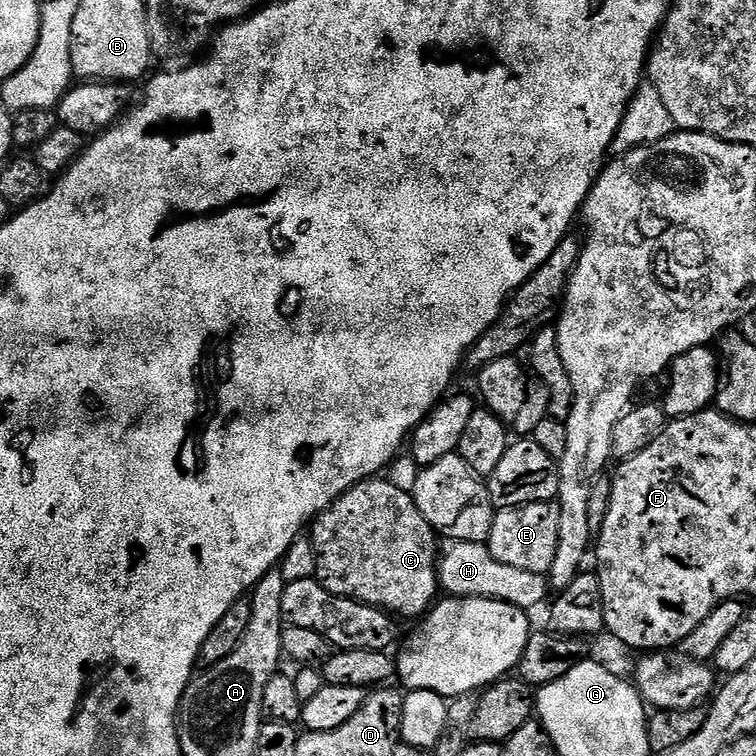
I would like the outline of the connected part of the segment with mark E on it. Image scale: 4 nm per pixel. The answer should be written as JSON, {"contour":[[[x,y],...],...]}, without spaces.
{"contour":[[[523,504],[517,508],[501,508],[493,515],[492,529],[487,538],[490,554],[506,566],[518,566],[518,570],[544,576],[552,568],[554,554],[558,552],[558,514],[560,505]]]}

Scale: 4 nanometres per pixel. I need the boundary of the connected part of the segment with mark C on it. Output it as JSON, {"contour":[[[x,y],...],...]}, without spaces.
{"contour":[[[386,478],[364,480],[360,484],[355,484],[349,492],[341,494],[325,512],[320,513],[312,521],[310,525],[310,539],[314,546],[314,554],[316,555],[315,579],[319,580],[320,585],[330,594],[345,596],[347,600],[357,600],[359,604],[368,604],[372,608],[383,608],[385,612],[395,614],[397,617],[423,617],[438,600],[438,595],[436,595],[440,588],[440,577],[438,575],[438,533],[436,529],[430,526],[430,522],[426,522],[426,518],[422,518],[422,510],[418,510],[418,506],[413,502],[412,493],[398,490],[398,486],[394,486]]]}

